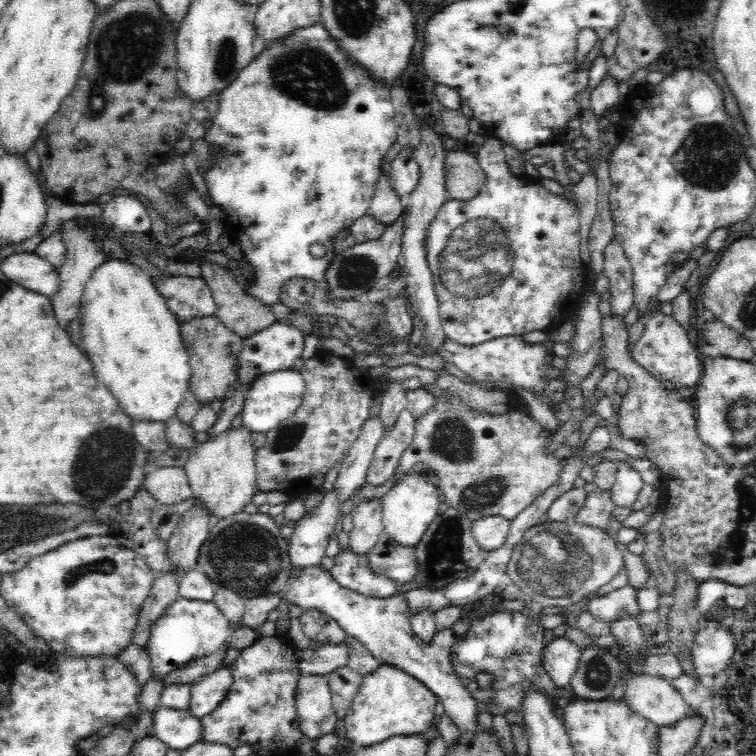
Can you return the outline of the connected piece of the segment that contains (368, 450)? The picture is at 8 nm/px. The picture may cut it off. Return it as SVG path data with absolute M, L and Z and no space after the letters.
M378 414L369 417L362 424L358 438L350 446L348 454L341 460L341 468L338 473L334 489L340 493L341 504L351 495L354 489L362 486L367 480L369 464L380 438L384 433L382 418Z

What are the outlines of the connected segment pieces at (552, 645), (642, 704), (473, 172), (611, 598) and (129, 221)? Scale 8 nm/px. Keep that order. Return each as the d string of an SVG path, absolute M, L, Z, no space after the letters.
M564 636L554 637L543 647L540 654L542 668L548 673L556 689L566 686L577 669L582 649L576 642Z
M643 670L627 682L624 699L639 715L662 728L694 712L666 677Z
M448 151L444 166L448 199L468 200L486 181L475 156L466 151Z
M628 583L612 592L607 590L593 596L585 608L590 614L609 623L624 615L638 616L640 605L636 594L636 587Z
M138 195L112 197L104 206L101 218L108 227L116 227L120 231L150 231L150 216Z

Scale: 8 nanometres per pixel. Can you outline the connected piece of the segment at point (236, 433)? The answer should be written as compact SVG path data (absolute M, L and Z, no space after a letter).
M243 424L227 429L224 434L199 444L184 466L193 498L202 501L212 512L211 525L226 516L244 511L244 506L251 503L252 496L257 491L254 468L257 449L253 446L253 432Z

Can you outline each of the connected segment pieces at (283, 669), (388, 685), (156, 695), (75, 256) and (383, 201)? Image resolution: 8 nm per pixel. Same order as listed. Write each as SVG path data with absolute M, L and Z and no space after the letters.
M275 634L269 637L260 636L249 648L241 649L239 652L236 660L226 666L231 676L231 685L226 696L223 696L212 712L199 718L201 740L210 744L223 744L232 749L245 744L251 749L254 748L256 752L267 755L276 754L277 750L286 750L287 754L296 751L297 746L305 738L304 733L300 731L295 705L296 688L301 675L297 656L300 650L292 644L288 636Z
M382 663L363 677L348 714L343 718L355 749L382 742L397 734L424 733L436 720L439 698L422 681L392 664Z
M182 597L175 600L174 604L166 608L162 616L159 616L151 626L146 648L151 659L153 676L141 688L137 700L137 711L126 719L136 722L142 718L144 712L153 712L153 708L161 704L158 680L161 680L163 674L167 675L170 671L217 652L230 636L228 630L230 630L230 622L221 610L218 610L213 600L188 600Z
M77 218L66 220L61 237L66 252L64 262L56 268L56 274L58 277L57 289L53 295L49 296L49 299L58 326L60 326L60 328L66 328L72 320L79 318L80 304L82 296L84 296L84 288L86 282L90 280L92 272L94 272L96 267L104 264L109 258L104 255L100 246L95 244L94 241L89 238L89 234L85 234L83 228L77 224Z
M382 171L374 183L374 194L367 214L387 225L398 219L403 210L400 195L394 190L389 176Z

